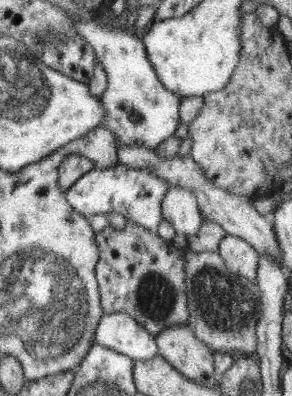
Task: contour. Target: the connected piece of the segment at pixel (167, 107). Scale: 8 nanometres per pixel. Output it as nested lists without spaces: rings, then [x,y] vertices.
[[[74,20],[74,31],[96,52],[96,62],[102,64],[108,76],[108,88],[100,97],[106,110],[100,128],[115,133],[118,146],[139,145],[156,148],[166,138],[175,135],[180,121],[182,99],[164,89],[156,70],[147,60],[146,48],[139,35],[128,35],[125,29],[108,28],[98,22]]]

